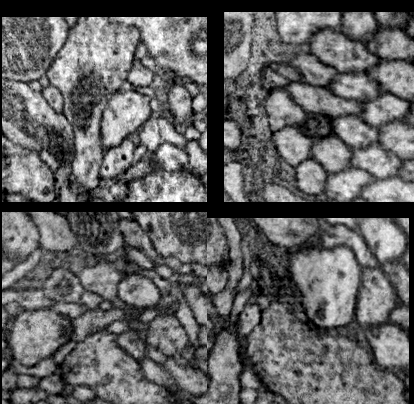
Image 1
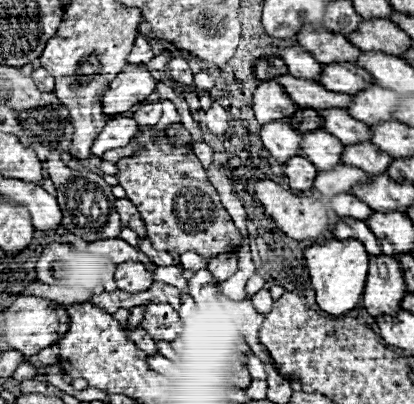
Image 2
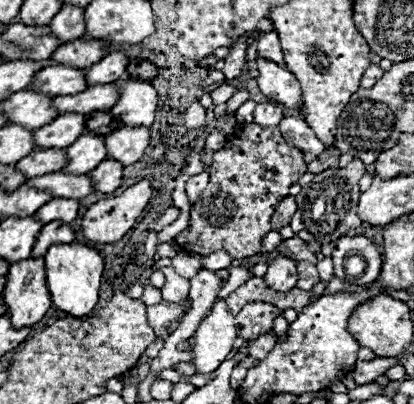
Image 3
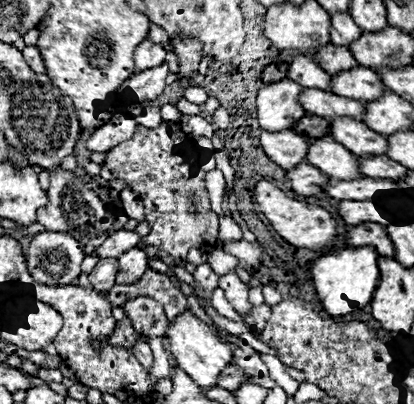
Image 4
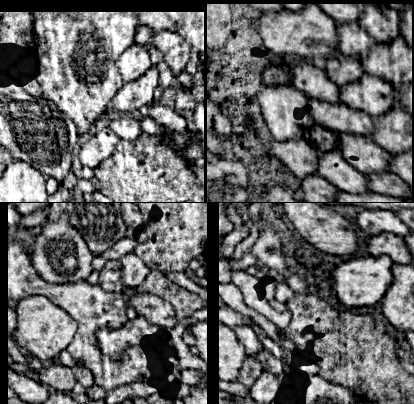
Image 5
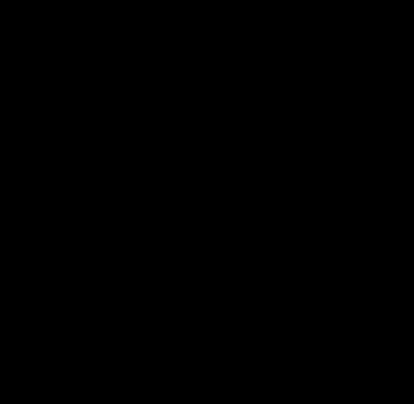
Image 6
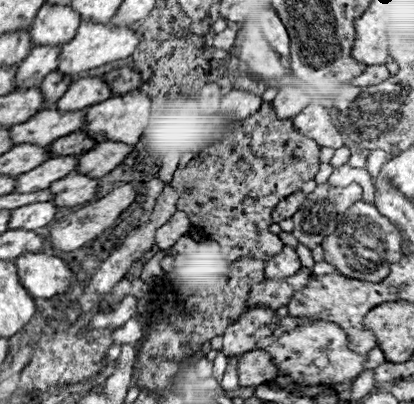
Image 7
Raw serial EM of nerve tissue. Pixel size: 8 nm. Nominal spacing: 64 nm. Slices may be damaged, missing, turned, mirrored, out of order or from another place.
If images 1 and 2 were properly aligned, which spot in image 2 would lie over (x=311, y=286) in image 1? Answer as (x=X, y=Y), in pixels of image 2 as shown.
(x=320, y=275)

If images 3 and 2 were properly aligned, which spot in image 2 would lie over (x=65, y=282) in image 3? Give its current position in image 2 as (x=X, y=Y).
(x=348, y=282)

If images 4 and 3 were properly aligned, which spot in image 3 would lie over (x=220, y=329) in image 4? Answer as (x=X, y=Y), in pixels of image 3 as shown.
(x=188, y=324)

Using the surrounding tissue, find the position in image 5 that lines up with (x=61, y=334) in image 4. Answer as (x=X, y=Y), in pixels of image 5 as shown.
(x=74, y=337)

